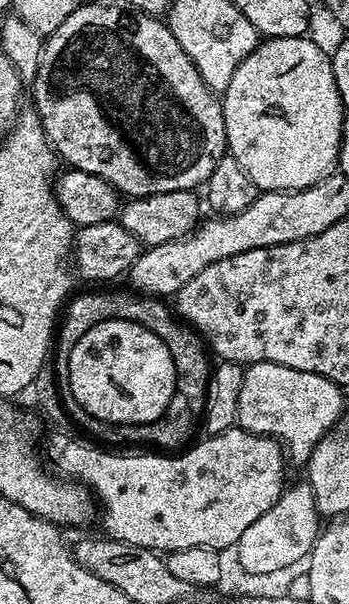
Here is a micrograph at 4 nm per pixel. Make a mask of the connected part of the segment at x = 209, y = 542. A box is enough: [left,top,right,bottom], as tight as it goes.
[49,424,287,552]

